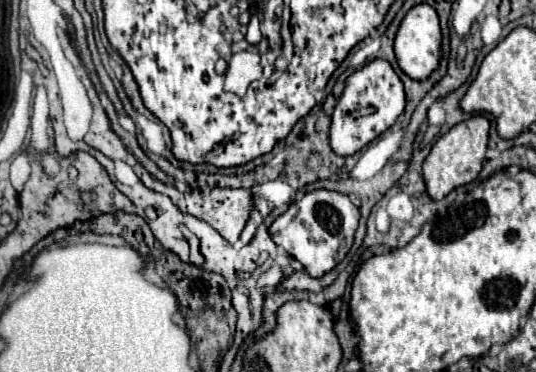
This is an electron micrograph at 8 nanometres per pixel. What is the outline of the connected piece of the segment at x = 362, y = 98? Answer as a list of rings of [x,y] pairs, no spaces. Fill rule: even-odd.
[[[373,60],[365,64],[361,70],[357,70],[353,76],[349,76],[347,86],[335,106],[335,112],[331,116],[331,148],[337,156],[351,156],[359,152],[363,146],[367,146],[371,140],[375,140],[381,132],[391,128],[399,114],[405,108],[405,92],[403,82],[391,68],[387,60]]]

